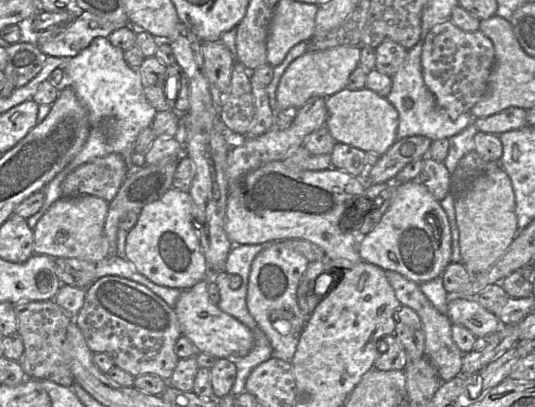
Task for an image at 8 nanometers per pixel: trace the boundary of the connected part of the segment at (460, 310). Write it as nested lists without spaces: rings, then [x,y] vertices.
[[[453,299],[447,306],[447,316],[451,323],[464,326],[476,338],[494,333],[504,325],[495,314],[474,300]]]

